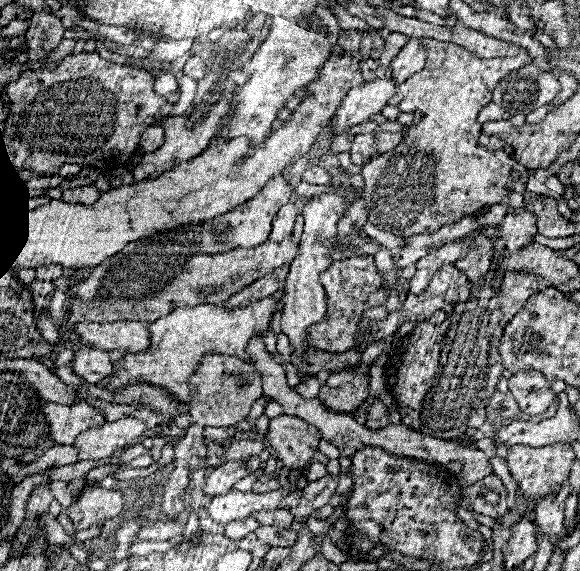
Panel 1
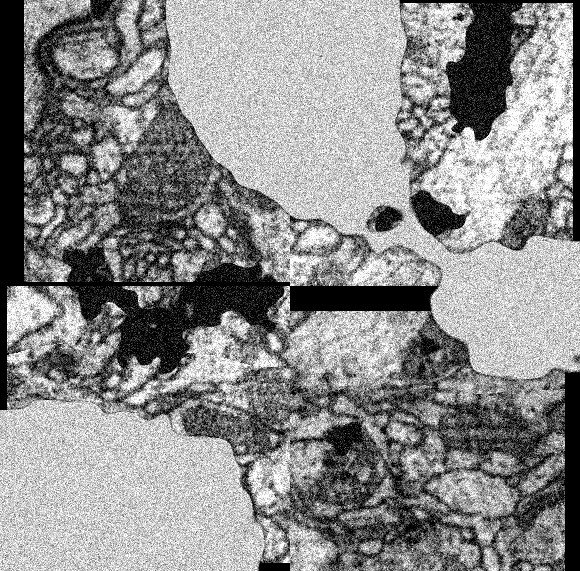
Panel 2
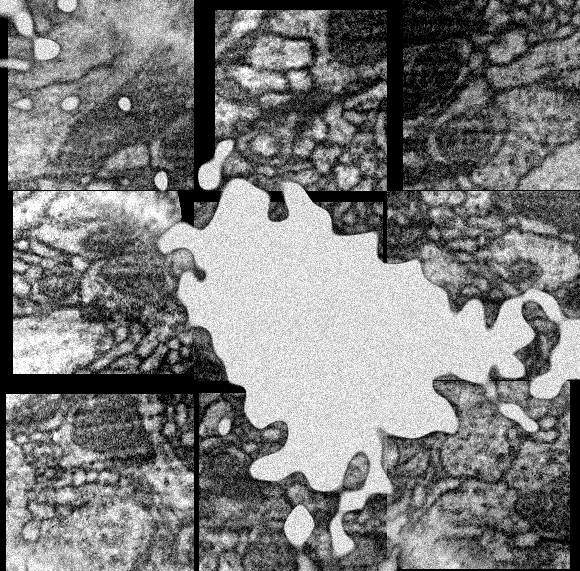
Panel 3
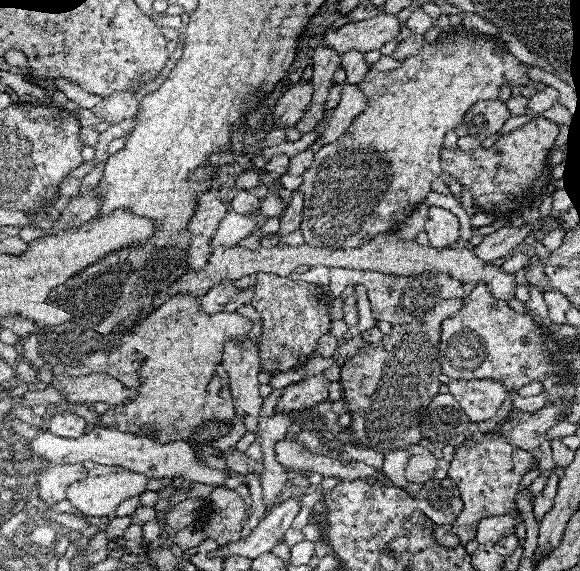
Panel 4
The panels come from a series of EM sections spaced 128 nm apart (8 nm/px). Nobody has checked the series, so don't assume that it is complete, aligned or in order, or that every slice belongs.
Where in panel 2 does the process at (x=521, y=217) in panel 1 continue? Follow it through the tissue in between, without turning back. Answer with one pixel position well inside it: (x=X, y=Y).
(x=211, y=220)

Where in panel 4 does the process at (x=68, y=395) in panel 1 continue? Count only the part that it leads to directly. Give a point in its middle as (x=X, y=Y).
(x=172, y=459)

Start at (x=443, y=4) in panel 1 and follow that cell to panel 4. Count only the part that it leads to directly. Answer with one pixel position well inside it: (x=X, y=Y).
(x=366, y=36)

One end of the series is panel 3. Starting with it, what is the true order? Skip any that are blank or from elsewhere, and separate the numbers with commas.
3, 2, 4, 1

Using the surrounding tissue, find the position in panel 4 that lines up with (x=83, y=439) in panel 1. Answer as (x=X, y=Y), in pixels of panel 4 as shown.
(x=60, y=499)

